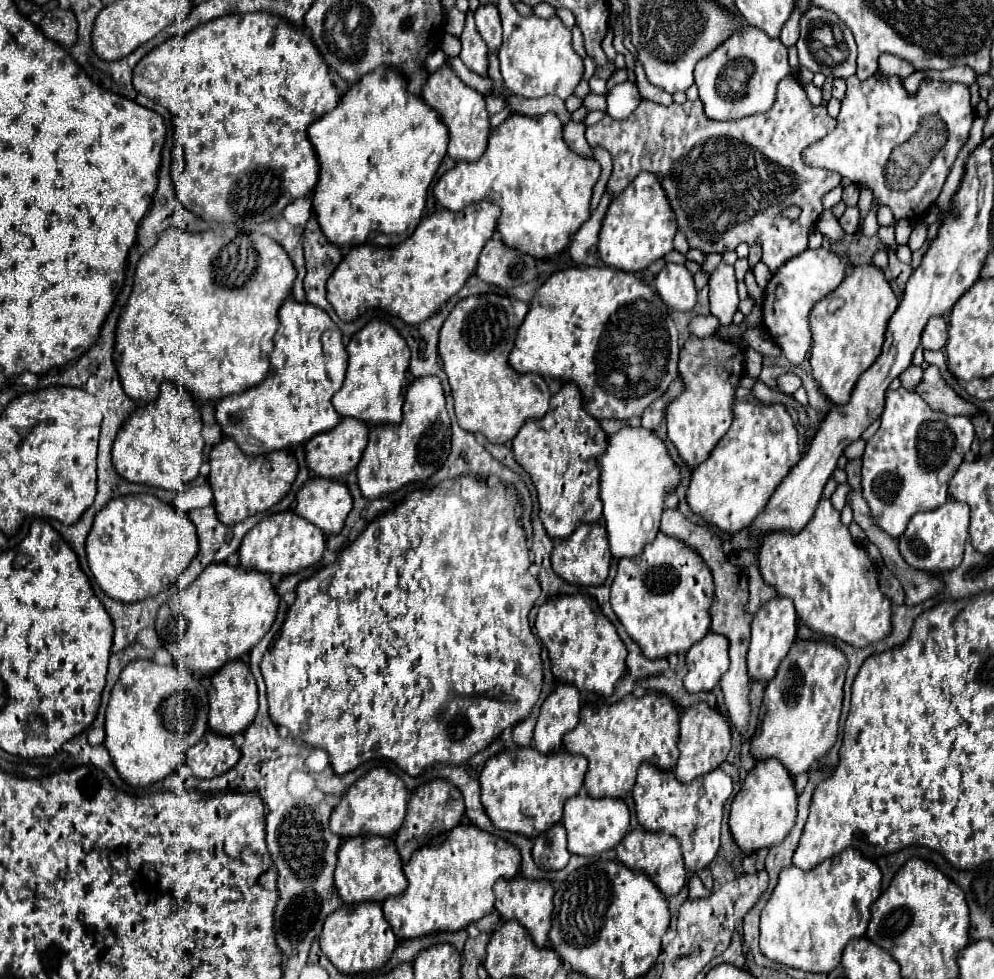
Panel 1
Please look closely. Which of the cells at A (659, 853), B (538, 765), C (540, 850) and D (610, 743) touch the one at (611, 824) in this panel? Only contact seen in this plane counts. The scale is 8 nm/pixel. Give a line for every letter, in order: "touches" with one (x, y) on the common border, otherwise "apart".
A: touches (622, 838)
B: touches (564, 804)
C: touches (566, 839)
D: touches (602, 796)

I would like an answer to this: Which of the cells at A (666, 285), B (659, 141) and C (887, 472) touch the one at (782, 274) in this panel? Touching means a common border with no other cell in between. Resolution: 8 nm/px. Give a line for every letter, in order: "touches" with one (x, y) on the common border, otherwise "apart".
A: apart
B: touches (789, 259)
C: apart

